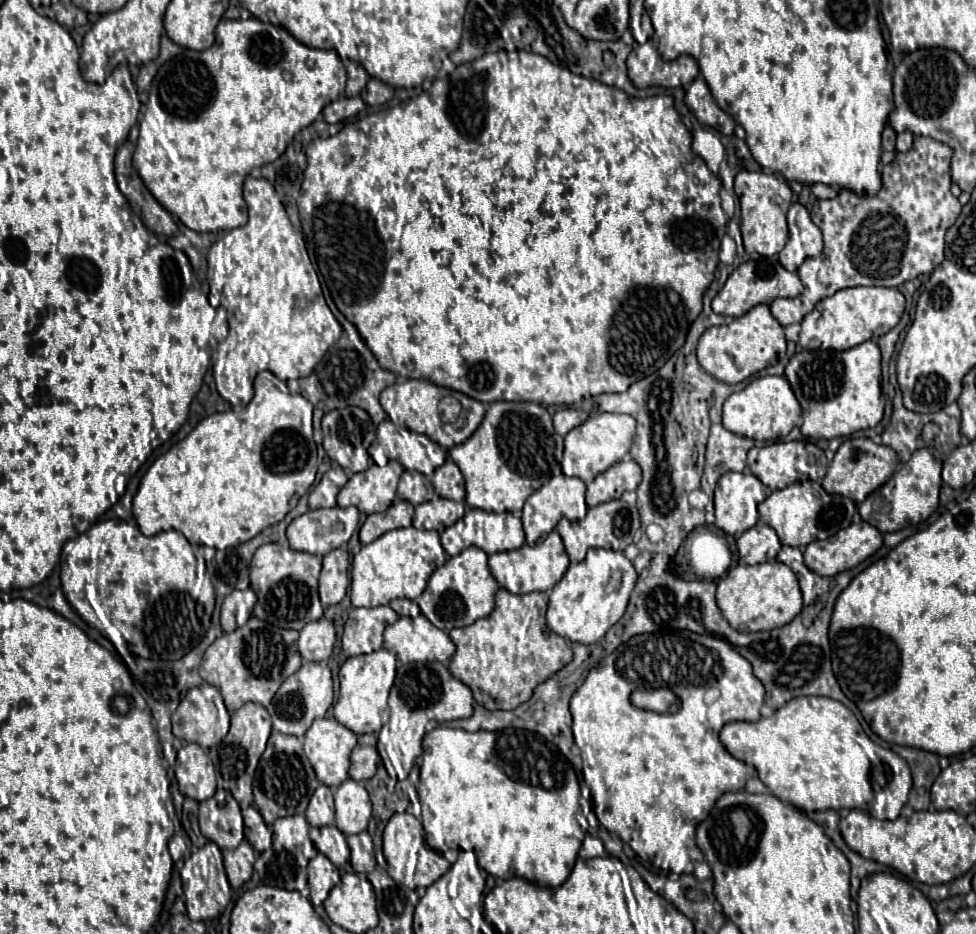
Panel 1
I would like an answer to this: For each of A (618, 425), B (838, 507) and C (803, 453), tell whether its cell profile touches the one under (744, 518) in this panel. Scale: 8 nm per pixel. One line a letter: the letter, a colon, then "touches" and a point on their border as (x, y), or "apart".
A: apart
B: touches (758, 504)
C: touches (758, 478)

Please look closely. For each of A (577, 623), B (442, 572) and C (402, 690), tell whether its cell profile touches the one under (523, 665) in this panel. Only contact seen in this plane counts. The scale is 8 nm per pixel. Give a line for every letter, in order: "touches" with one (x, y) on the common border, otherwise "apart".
A: touches (549, 627)
B: touches (479, 618)
C: touches (461, 682)

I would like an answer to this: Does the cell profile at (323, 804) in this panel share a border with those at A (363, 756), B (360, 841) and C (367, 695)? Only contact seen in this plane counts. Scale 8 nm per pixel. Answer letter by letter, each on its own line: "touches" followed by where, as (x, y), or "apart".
A: apart
B: apart
C: apart

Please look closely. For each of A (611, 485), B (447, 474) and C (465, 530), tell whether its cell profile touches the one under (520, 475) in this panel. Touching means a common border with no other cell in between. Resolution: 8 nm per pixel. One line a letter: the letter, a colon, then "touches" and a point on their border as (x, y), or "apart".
A: apart
B: touches (461, 474)
C: touches (493, 512)

